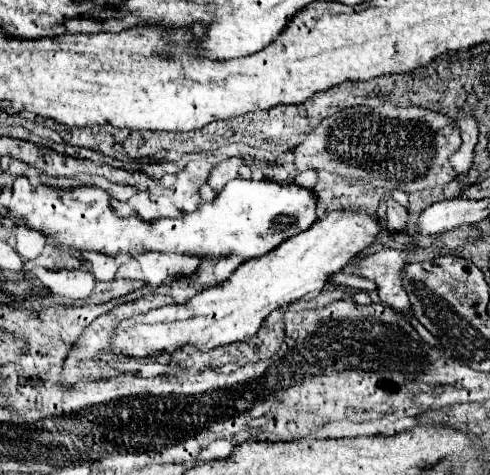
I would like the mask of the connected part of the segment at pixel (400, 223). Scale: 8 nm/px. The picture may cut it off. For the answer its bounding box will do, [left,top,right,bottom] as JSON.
[385,196,407,232]

